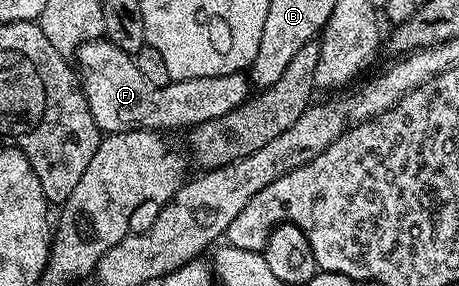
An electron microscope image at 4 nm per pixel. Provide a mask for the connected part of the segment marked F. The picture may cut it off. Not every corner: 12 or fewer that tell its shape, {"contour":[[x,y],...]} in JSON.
{"contour":[[107,38],[76,49],[104,134],[191,130],[250,96],[244,72],[154,86]]}

